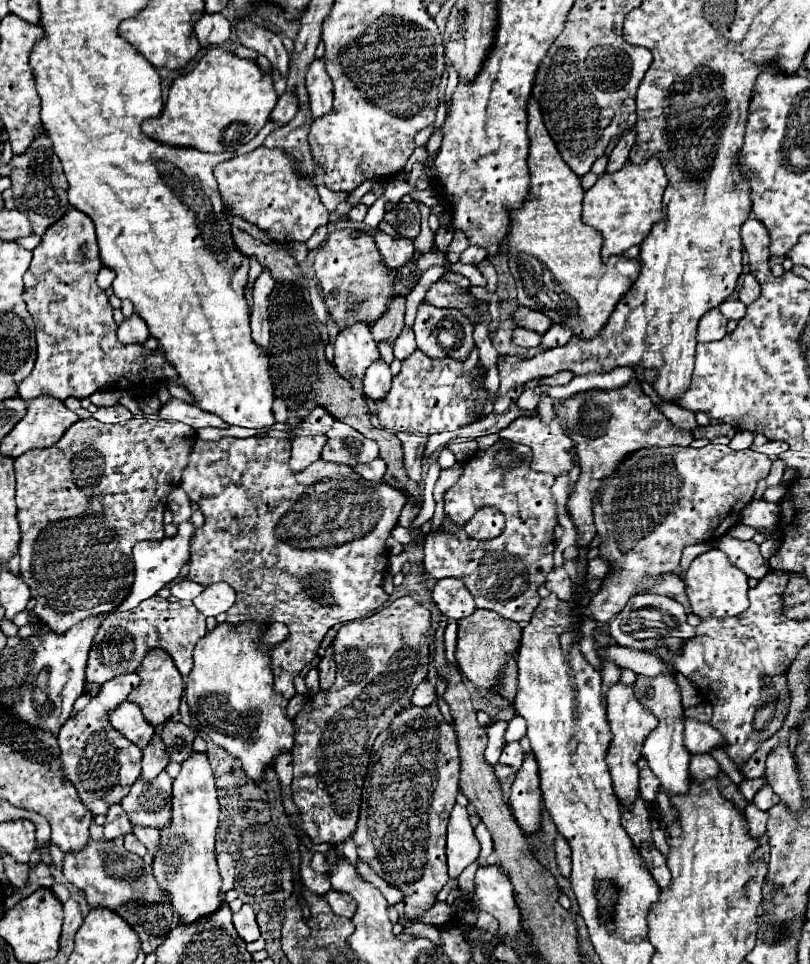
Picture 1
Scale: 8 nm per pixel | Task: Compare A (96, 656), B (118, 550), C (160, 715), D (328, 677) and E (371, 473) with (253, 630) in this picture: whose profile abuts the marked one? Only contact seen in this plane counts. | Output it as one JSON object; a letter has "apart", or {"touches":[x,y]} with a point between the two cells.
{"A":{"touches":[192,655]},"B":"apart","C":{"touches":[184,686]},"D":"apart","E":"apart"}

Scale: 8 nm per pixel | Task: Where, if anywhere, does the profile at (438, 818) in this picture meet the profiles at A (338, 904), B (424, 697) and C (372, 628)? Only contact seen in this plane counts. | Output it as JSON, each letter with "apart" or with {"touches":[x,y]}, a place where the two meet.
{"A":"apart","B":{"touches":[423,706]},"C":{"touches":[368,765]}}

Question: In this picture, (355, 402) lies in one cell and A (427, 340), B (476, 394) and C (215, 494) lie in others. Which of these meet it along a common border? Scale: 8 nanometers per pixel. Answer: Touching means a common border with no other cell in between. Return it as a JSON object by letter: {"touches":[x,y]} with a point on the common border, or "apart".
{"A":"apart","B":{"touches":[388,431]},"C":{"touches":[396,488]}}

